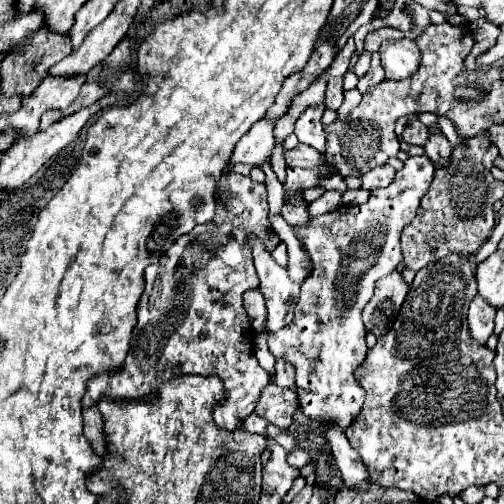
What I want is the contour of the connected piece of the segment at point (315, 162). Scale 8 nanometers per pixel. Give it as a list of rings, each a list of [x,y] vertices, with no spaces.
[[[297,144],[291,152],[285,152],[285,162],[289,168],[301,166],[301,168],[321,168],[325,162],[325,154],[317,152],[315,148],[309,148],[307,144]]]

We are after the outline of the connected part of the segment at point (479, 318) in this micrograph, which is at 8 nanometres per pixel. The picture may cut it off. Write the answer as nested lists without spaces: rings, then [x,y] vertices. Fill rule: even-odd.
[[[477,294],[469,306],[469,334],[477,344],[485,344],[487,338],[493,334],[493,318],[495,308],[491,304],[485,304],[481,296]]]

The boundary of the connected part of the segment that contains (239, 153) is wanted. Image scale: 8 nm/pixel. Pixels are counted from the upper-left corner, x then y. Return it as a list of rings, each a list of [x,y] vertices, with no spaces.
[[[261,118],[253,124],[249,134],[243,136],[243,140],[237,142],[237,148],[233,152],[233,162],[229,162],[229,168],[237,162],[249,164],[249,166],[263,166],[275,148],[275,130],[277,120]]]

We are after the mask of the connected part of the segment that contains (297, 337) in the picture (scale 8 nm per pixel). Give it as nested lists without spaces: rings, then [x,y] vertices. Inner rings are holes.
[[[411,156],[405,160],[403,168],[395,174],[393,182],[385,188],[375,188],[365,204],[357,206],[339,206],[337,210],[311,218],[311,224],[297,232],[295,236],[301,240],[307,250],[313,270],[309,278],[301,284],[301,296],[295,306],[295,320],[281,328],[275,334],[269,334],[269,350],[275,358],[283,358],[295,366],[295,384],[297,396],[303,412],[317,422],[337,422],[341,428],[347,428],[365,402],[365,390],[355,382],[353,370],[365,360],[365,326],[361,320],[365,304],[373,298],[373,290],[377,280],[395,272],[403,260],[399,234],[405,224],[409,224],[419,208],[421,198],[429,190],[429,184],[435,174],[435,164],[423,156]]]

